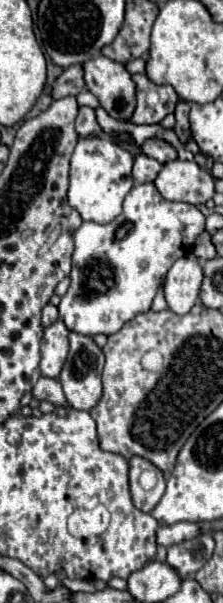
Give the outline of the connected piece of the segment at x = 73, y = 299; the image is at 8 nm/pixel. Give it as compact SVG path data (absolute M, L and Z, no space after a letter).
M135 184L125 198L123 212L115 220L109 224L83 222L81 228L73 232L75 252L71 286L59 304L59 314L65 326L87 336L109 336L121 330L121 326L133 320L137 314L149 312L163 274L167 274L169 266L173 266L173 262L185 254L185 242L189 242L185 236L191 236L191 242L195 242L201 232L205 232L205 216L193 204L169 202L161 198L155 184Z

